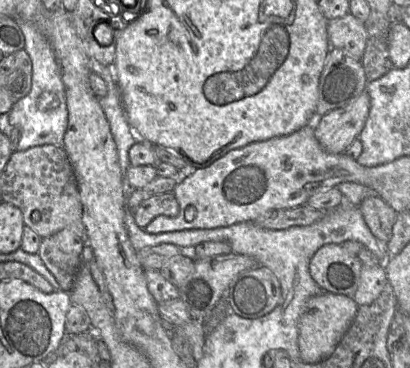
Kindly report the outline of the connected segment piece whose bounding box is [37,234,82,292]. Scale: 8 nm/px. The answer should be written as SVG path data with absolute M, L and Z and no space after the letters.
M56 235L41 238L38 255L56 278L59 288L70 292L82 263L82 255L63 252L57 245Z

